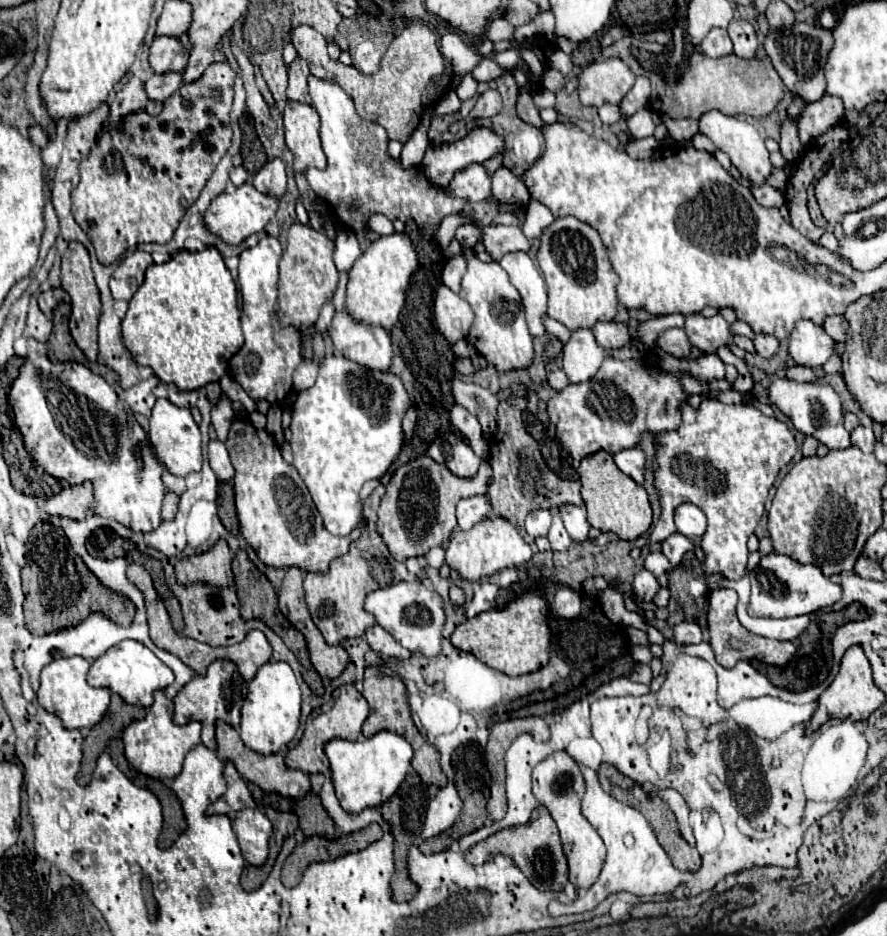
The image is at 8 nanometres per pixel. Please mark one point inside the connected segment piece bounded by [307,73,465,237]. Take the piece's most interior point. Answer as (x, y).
(360, 178)

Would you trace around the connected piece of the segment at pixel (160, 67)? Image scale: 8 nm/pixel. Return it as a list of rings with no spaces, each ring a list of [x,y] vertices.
[[[155,37],[149,53],[149,63],[155,73],[183,71],[189,61],[189,51],[181,45],[177,37]]]

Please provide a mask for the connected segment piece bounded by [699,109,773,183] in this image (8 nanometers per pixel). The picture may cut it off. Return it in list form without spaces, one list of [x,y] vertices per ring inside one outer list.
[[[709,109],[699,117],[699,133],[707,135],[719,151],[727,153],[731,163],[741,171],[743,177],[751,179],[753,183],[765,183],[773,165],[769,163],[769,151],[765,149],[765,143],[763,143],[761,135],[757,133],[757,129],[751,123],[747,123],[743,119],[737,119],[733,115],[725,115],[717,109]]]

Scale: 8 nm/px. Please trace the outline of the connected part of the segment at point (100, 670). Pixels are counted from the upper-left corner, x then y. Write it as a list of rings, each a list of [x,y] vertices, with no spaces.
[[[123,639],[93,661],[93,665],[89,667],[87,681],[89,681],[89,685],[107,687],[107,689],[119,693],[131,705],[149,707],[153,703],[153,693],[157,689],[165,689],[167,685],[171,685],[173,671],[143,643],[139,643],[135,639]]]

